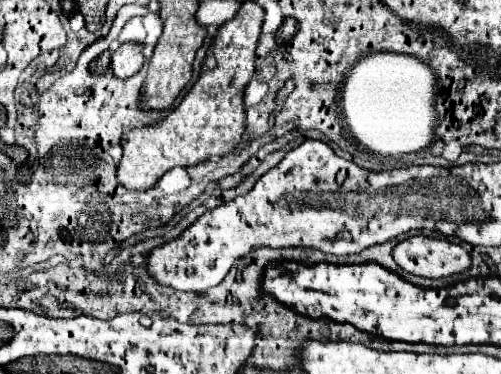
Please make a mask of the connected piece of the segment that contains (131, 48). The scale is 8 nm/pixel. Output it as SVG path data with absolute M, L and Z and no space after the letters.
M126 42L122 44L114 54L112 54L112 72L118 78L128 78L134 76L142 64L144 64L144 54L142 54L142 44L140 42Z

